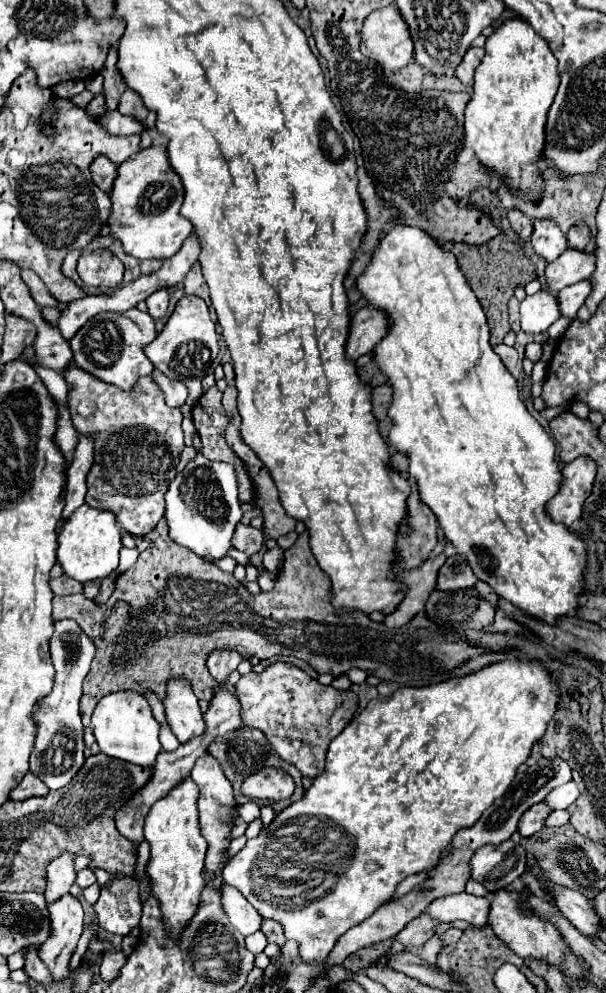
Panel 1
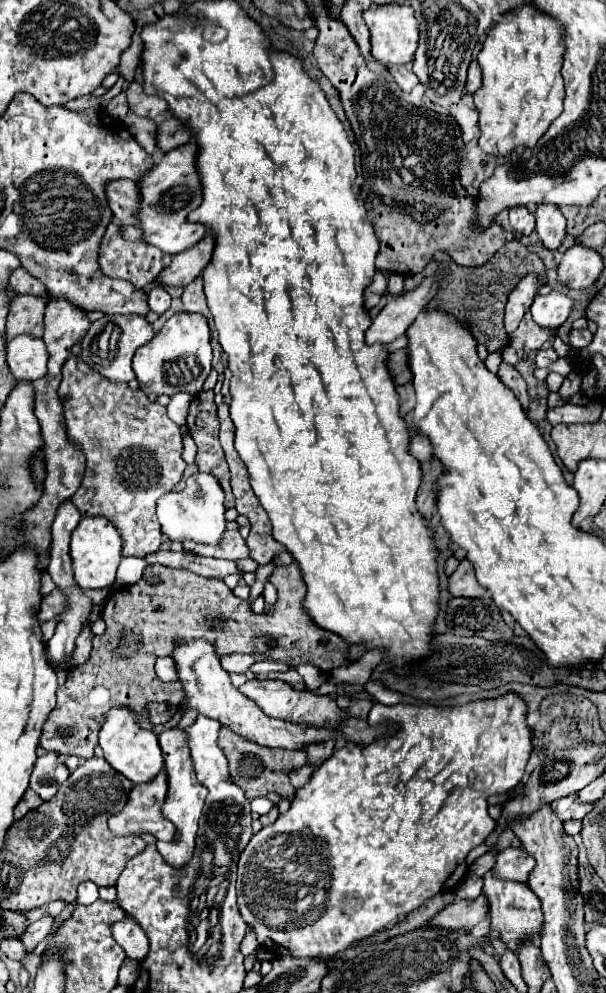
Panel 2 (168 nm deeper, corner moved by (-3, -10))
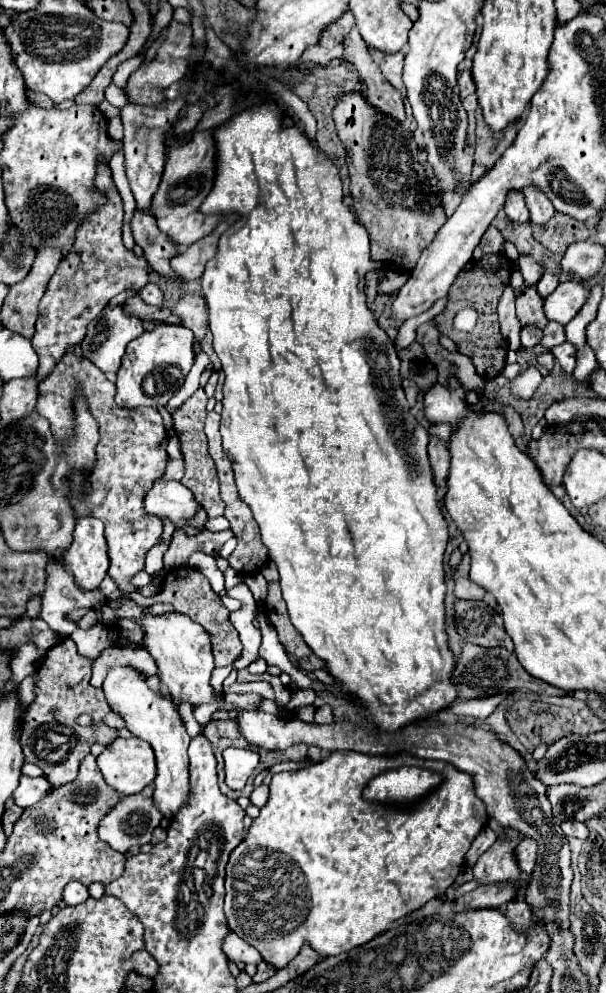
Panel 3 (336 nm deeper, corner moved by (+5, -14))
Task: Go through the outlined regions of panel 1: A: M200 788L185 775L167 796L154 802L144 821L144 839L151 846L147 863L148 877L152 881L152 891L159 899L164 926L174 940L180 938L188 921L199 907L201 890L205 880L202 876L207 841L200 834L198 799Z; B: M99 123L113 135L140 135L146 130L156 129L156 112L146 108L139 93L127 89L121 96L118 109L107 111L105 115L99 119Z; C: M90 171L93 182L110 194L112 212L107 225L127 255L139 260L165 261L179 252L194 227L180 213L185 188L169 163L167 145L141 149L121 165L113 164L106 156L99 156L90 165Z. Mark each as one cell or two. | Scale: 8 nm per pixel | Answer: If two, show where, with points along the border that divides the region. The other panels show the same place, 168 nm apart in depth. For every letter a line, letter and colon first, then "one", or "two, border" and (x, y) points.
A: one
B: two, border (118, 108), (123, 113), (134, 115), (148, 129)
C: two, border (118, 165), (114, 179), (110, 193)

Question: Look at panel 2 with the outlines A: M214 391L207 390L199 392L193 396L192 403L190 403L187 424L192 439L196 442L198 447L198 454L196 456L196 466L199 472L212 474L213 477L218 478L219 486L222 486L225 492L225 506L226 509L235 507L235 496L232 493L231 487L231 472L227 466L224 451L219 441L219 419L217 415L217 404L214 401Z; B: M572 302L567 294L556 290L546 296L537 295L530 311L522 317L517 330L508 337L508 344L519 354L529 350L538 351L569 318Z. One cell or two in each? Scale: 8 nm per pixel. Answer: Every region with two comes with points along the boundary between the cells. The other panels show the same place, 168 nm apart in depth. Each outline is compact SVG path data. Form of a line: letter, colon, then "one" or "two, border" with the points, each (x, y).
A: one
B: two, border (530, 311), (530, 315), (535, 323), (540, 327), (555, 331)

